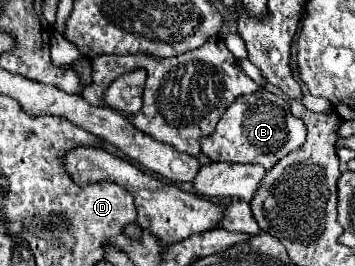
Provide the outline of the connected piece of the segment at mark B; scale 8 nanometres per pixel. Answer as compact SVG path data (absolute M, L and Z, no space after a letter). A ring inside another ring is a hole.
M258 90L254 94L240 96L230 108L226 108L216 130L200 138L200 150L212 162L260 164L270 170L280 158L290 154L294 148L300 148L304 140L306 126L300 118L290 114L288 102L268 90Z

